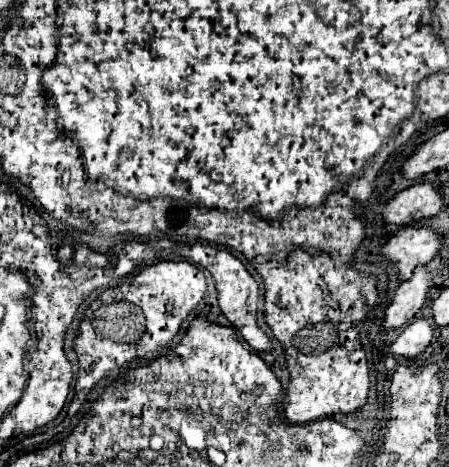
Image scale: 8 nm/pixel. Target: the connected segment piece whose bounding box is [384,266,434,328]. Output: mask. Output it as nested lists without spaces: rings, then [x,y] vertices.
[[[418,266],[414,276],[400,284],[392,304],[384,316],[384,328],[396,328],[408,324],[414,314],[424,306],[426,294],[432,288],[432,272],[426,266]]]

